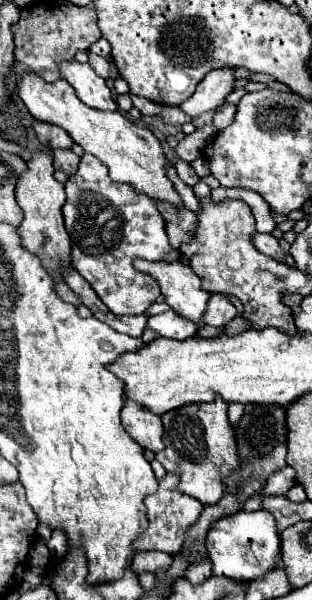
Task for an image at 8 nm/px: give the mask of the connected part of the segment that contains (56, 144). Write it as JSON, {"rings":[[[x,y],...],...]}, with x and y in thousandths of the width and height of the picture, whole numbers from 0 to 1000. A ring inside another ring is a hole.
{"rings":[[[106,202],[106,218],[119,222],[125,235],[163,242],[163,248],[228,248],[234,245],[234,232],[221,228],[221,222],[183,208]]]}

